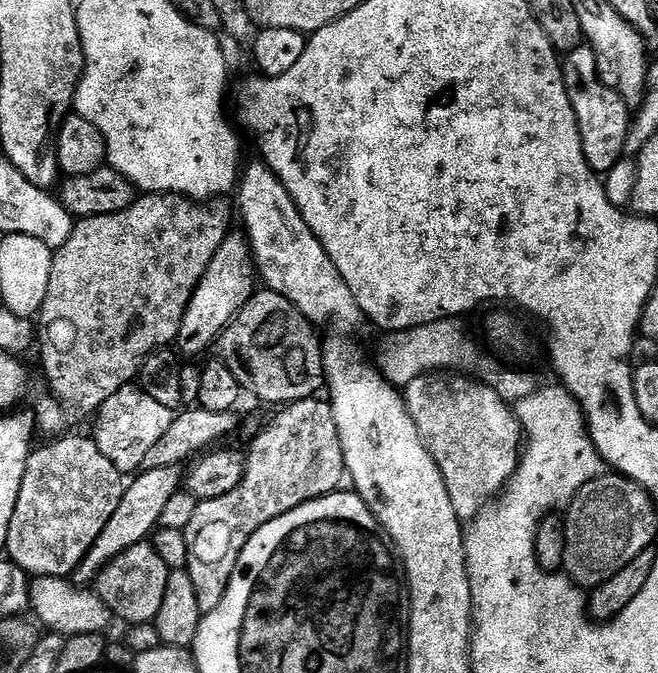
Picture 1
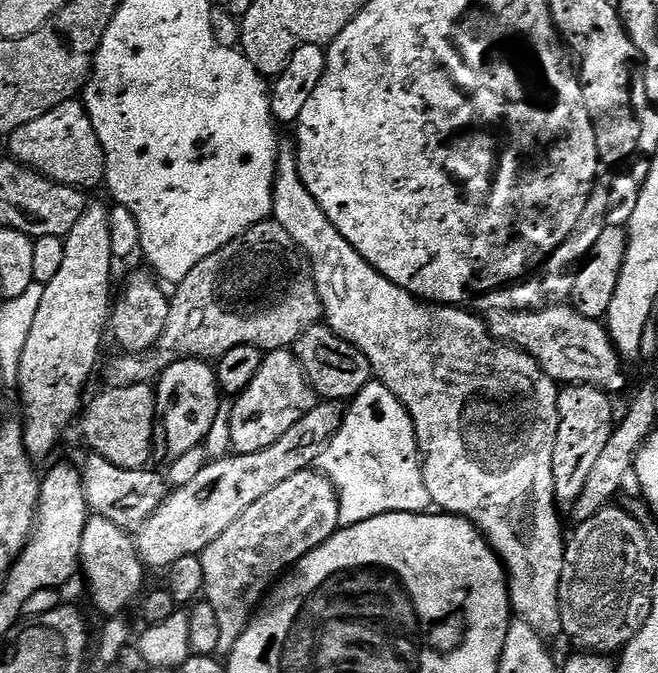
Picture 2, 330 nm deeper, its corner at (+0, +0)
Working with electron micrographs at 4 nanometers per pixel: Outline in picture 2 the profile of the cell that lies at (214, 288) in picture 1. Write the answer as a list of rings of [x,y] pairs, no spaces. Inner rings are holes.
[[[177,362],[162,372],[155,381],[154,391],[156,407],[159,404],[176,404],[176,408],[172,408],[176,416],[168,416],[168,431],[162,436],[172,447],[174,455],[184,456],[188,452],[184,440],[190,447],[196,448],[212,432],[212,423],[216,420],[216,411],[219,410],[222,399],[215,373],[200,362]]]

